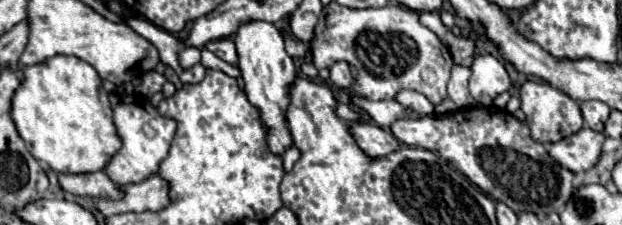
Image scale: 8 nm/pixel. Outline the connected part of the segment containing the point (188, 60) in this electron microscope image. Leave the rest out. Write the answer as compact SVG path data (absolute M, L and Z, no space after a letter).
M186 47L186 49L180 53L180 65L182 65L184 69L194 67L198 61L200 61L200 49L196 49L196 47Z

